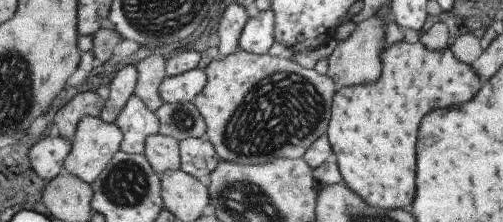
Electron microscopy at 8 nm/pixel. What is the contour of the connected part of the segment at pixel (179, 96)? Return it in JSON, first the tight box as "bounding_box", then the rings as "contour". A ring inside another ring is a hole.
{"bounding_box":[157,66,206,104],"contour":[[[200,66],[174,76],[165,76],[158,83],[157,93],[163,104],[191,102],[205,82],[206,75]]]}

